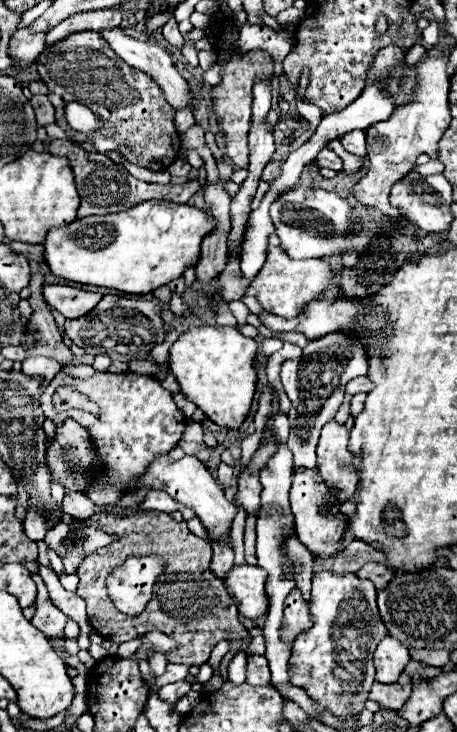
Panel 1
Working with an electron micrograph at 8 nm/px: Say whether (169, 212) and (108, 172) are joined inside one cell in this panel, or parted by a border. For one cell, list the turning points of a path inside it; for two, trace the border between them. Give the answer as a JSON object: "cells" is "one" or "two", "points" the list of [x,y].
{"cells":"two","points":[[77,217],[85,218],[86,216],[96,214],[125,212],[136,206],[136,204],[155,199],[175,202],[176,204],[187,204]]}

